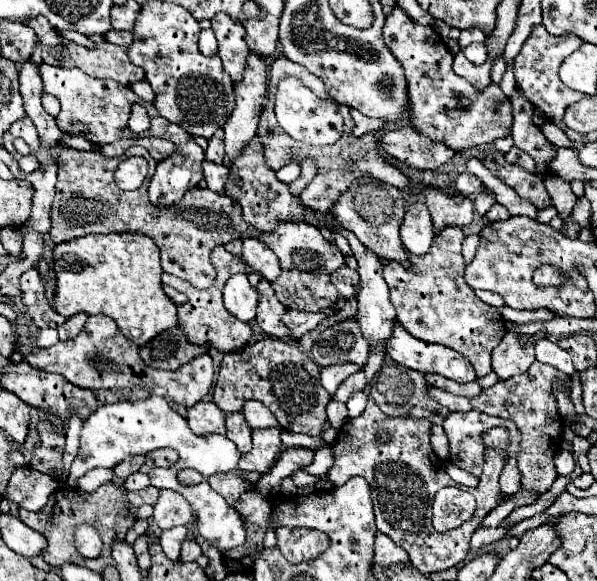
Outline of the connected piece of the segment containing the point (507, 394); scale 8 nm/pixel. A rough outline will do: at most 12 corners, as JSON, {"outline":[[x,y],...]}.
{"outline":[[534,362],[478,398],[432,388],[450,412],[480,410],[522,432],[522,486],[542,494],[558,478],[562,422],[552,380]]}

